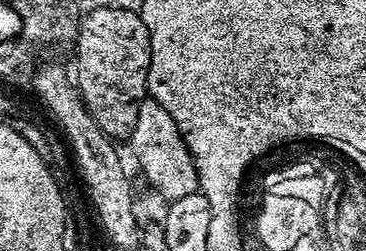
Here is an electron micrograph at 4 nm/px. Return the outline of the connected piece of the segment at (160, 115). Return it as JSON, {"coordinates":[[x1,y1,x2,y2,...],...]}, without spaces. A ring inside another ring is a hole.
{"coordinates":[[145,99,142,107,138,107,138,123,134,123,130,144,139,172,142,177,144,173,149,187,157,193,157,198,165,197,165,202,171,203,178,199,186,199,186,195,197,193,200,180,194,167,194,159,178,131,178,123,170,119,170,111,166,111,162,103]]}

